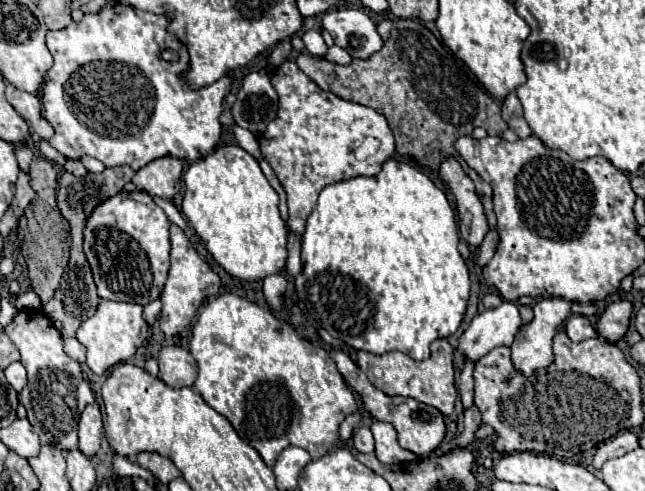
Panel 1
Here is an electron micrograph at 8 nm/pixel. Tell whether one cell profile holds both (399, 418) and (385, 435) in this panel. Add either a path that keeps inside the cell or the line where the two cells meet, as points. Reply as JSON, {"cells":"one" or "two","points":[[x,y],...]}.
{"cells":"two","points":[[370,421],[392,424],[396,429],[400,446],[415,454],[417,459]]}

